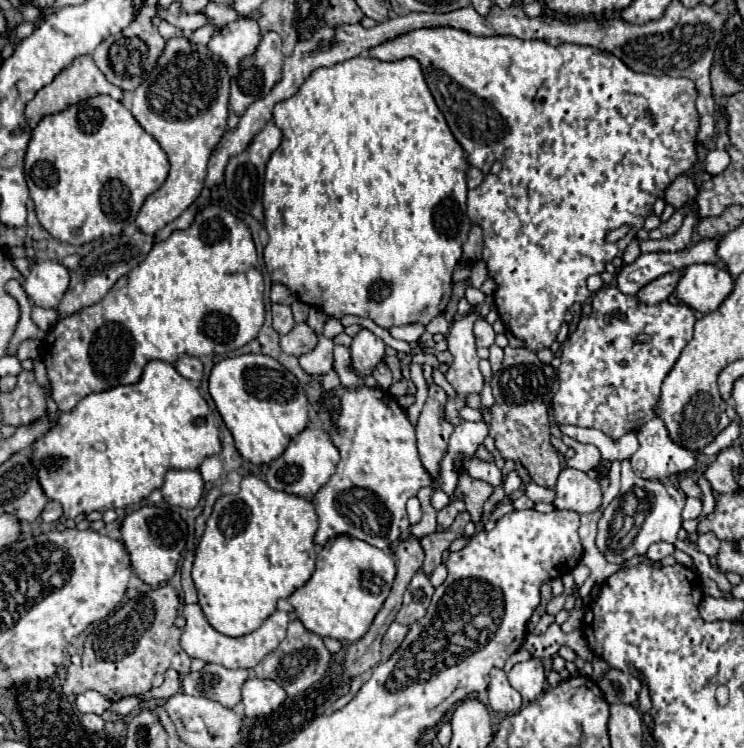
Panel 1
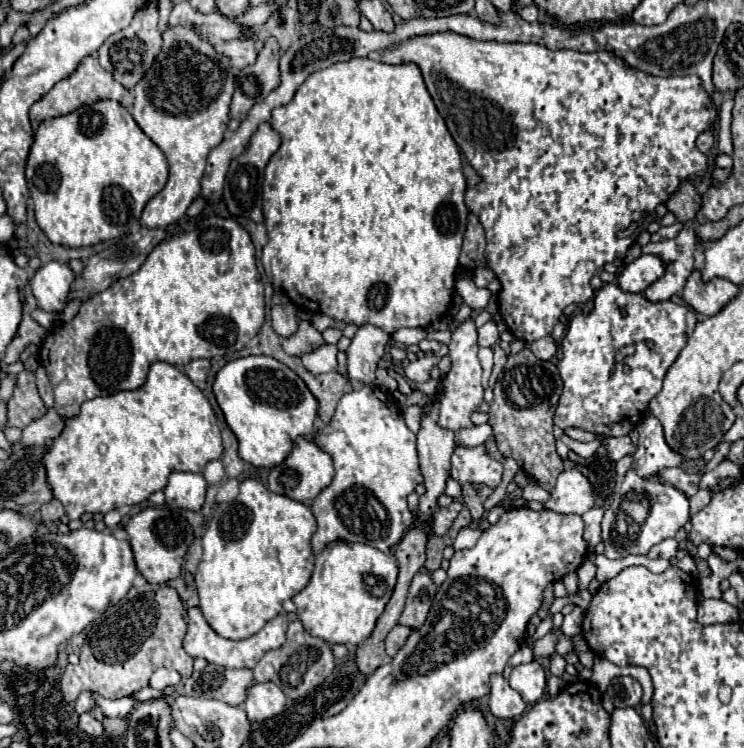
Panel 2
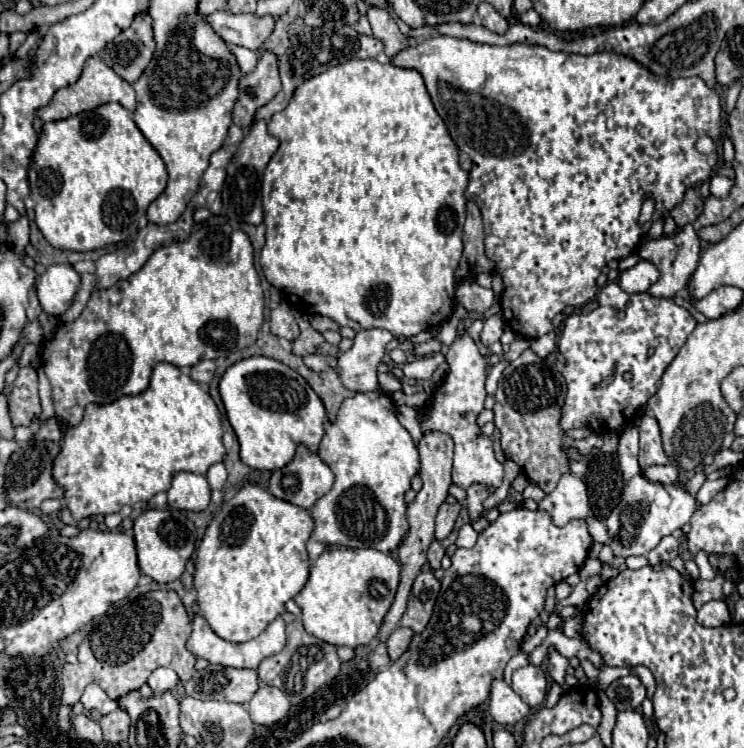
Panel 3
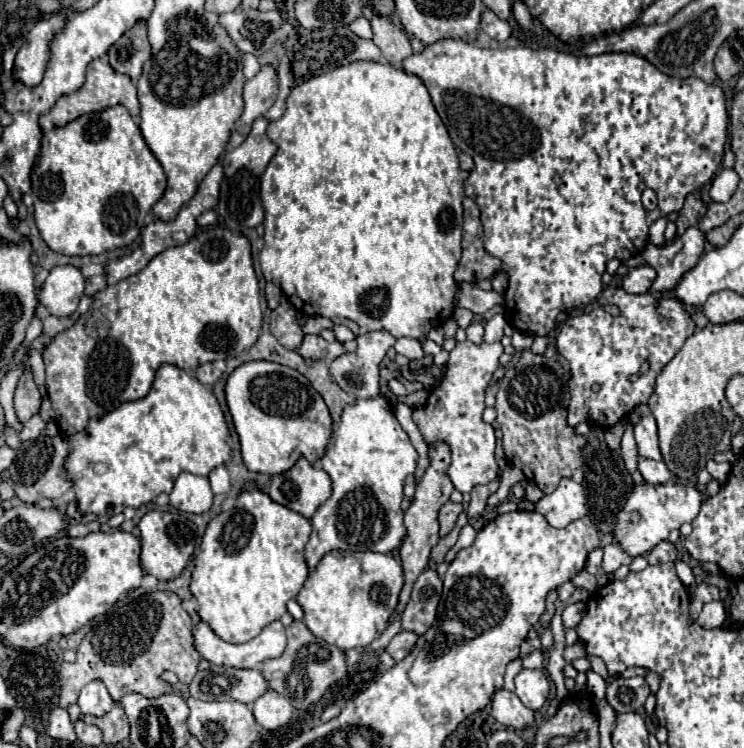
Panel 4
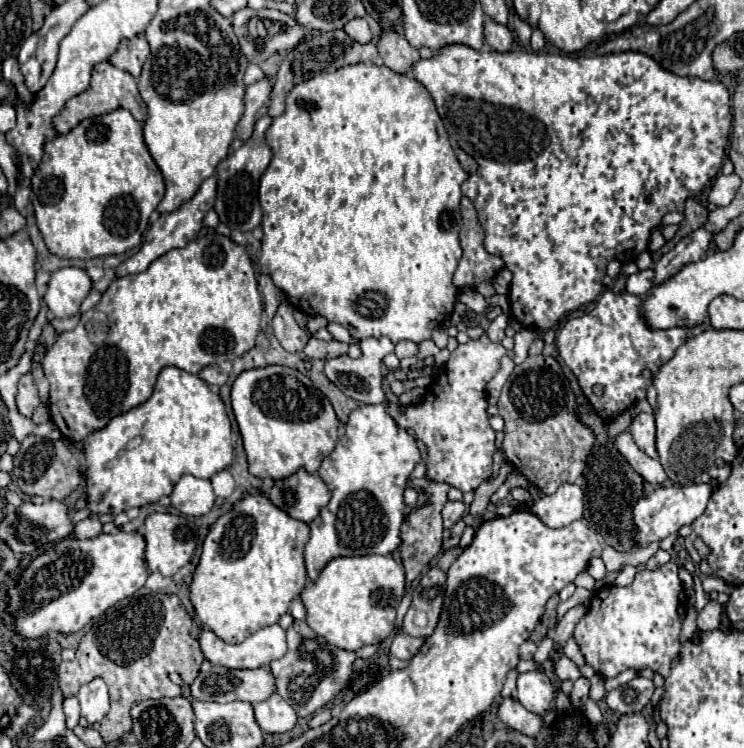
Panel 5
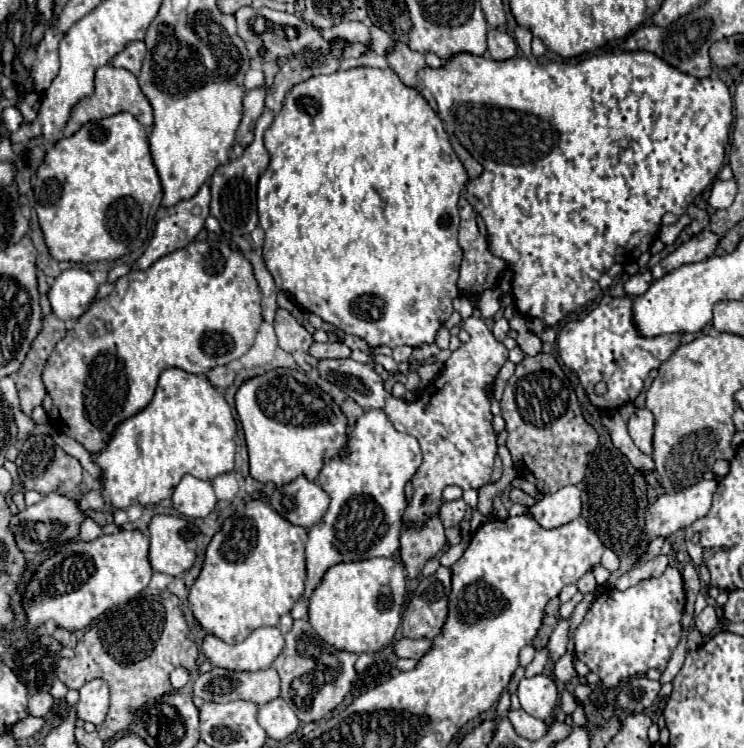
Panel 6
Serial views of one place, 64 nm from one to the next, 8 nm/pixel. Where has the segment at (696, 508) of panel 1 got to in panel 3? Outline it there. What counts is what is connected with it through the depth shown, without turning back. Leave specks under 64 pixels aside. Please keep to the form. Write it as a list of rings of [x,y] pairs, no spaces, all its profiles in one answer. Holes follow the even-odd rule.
[[[720,478],[720,480],[714,480],[714,482],[706,480],[704,486],[702,486],[702,488],[698,490],[698,494],[696,494],[696,506],[708,504],[726,484],[728,484],[728,478]]]

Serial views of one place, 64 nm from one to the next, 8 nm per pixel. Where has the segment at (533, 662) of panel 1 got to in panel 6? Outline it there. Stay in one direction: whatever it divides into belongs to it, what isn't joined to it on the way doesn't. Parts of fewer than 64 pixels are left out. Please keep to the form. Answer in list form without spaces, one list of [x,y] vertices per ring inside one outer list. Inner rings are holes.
[[[544,674],[522,678],[518,684],[518,690],[520,690],[520,696],[518,696],[520,704],[528,714],[544,722],[552,718],[552,712],[558,704],[558,688],[552,678]]]

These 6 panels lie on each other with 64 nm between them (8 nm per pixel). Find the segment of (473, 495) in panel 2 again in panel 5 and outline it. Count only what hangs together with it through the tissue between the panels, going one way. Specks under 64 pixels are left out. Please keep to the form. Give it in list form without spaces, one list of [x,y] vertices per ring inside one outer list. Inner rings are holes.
[[[502,466],[500,468],[500,474],[494,478],[494,480],[486,480],[484,484],[480,484],[476,490],[474,490],[474,500],[468,508],[468,512],[472,516],[482,516],[484,510],[488,508],[488,502],[490,502],[490,496],[500,488],[500,484],[506,480],[506,474],[512,470],[512,466]]]

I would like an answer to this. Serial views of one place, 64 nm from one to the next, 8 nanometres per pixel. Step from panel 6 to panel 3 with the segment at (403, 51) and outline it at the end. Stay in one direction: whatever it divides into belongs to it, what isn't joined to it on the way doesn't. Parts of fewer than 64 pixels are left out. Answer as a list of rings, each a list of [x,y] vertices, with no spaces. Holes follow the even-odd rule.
[[[368,6],[366,18],[372,26],[374,36],[384,42],[384,52],[386,52],[388,58],[394,58],[402,48],[406,48],[404,36],[398,30],[394,18],[388,14],[388,10],[378,8],[378,6]]]

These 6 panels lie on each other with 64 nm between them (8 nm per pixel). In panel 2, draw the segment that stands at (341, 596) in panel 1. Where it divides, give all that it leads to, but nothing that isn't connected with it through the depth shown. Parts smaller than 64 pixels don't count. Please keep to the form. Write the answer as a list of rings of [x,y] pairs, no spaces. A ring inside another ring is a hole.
[[[334,542],[318,556],[312,578],[292,602],[296,604],[298,620],[304,628],[330,644],[358,646],[374,630],[378,616],[384,612],[398,578],[398,564],[394,556],[384,554],[368,544]]]

